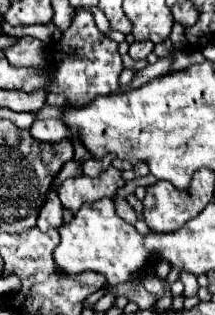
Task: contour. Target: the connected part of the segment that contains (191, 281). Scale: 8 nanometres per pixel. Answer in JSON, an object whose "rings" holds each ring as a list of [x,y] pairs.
{"rings":[[[182,271],[182,273],[180,273],[180,280],[185,286],[183,292],[184,297],[191,297],[197,294],[199,284],[195,275],[192,275],[192,273],[188,273],[187,271]]]}

